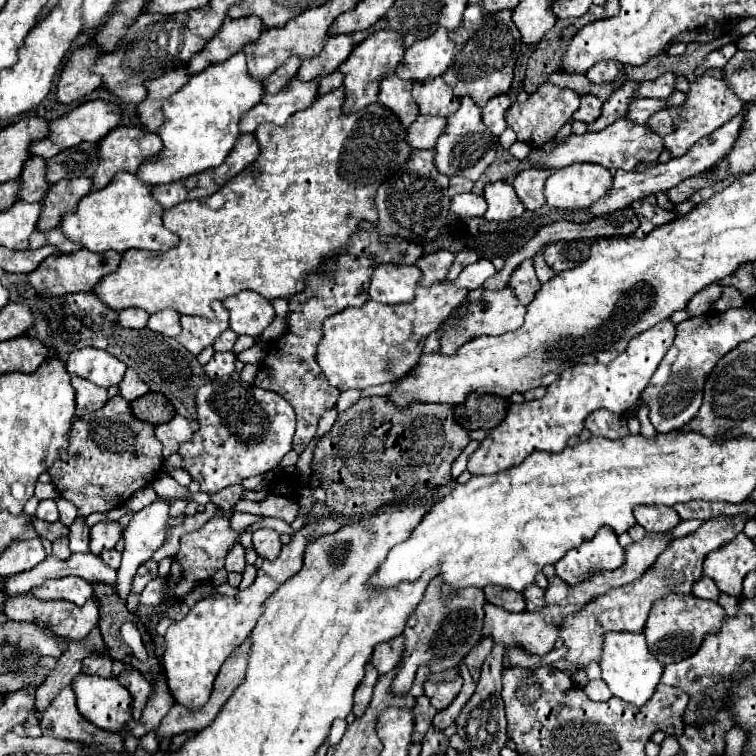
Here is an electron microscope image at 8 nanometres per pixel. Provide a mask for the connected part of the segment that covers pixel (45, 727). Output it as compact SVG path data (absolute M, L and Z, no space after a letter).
M64 686L58 692L58 696L50 702L50 706L46 706L46 710L42 712L40 728L44 736L52 736L52 738L98 742L104 746L104 752L124 750L122 738L118 738L118 734L98 730L78 712L72 686Z

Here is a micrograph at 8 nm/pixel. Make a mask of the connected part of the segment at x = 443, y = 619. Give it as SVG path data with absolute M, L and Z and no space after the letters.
M430 582L424 592L422 602L410 614L404 626L404 652L400 656L400 668L390 684L392 696L406 696L414 684L414 676L418 668L424 664L428 668L436 668L442 672L446 668L456 668L466 654L478 644L482 636L482 622L484 622L484 604L486 598L482 590L462 590L462 598L454 598L454 602L438 602L438 582Z

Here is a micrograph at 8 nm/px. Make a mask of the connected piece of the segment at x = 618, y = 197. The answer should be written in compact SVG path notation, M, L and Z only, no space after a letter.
M746 108L736 114L730 122L726 122L724 126L720 126L718 130L714 130L710 136L704 136L702 140L698 140L684 156L680 158L672 158L670 162L666 164L656 164L652 168L648 168L646 172L624 172L624 170L618 170L614 174L614 184L610 188L610 192L606 196L602 196L598 202L594 202L588 212L592 218L598 218L598 216L604 216L604 214L614 214L618 210L624 210L624 208L630 208L632 202L648 196L648 194L656 194L656 192L666 192L674 186L678 186L678 182L682 182L684 178L692 178L692 176L698 176L698 174L704 174L708 170L712 170L722 158L728 156L728 152L732 150L732 146L736 144L738 136L740 136L740 130L744 126L744 118L746 118Z

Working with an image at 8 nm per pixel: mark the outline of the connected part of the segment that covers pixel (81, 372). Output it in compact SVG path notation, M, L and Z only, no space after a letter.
M84 346L80 350L72 350L66 356L66 370L70 374L90 380L96 386L110 388L114 384L120 384L126 372L126 364L106 350Z

